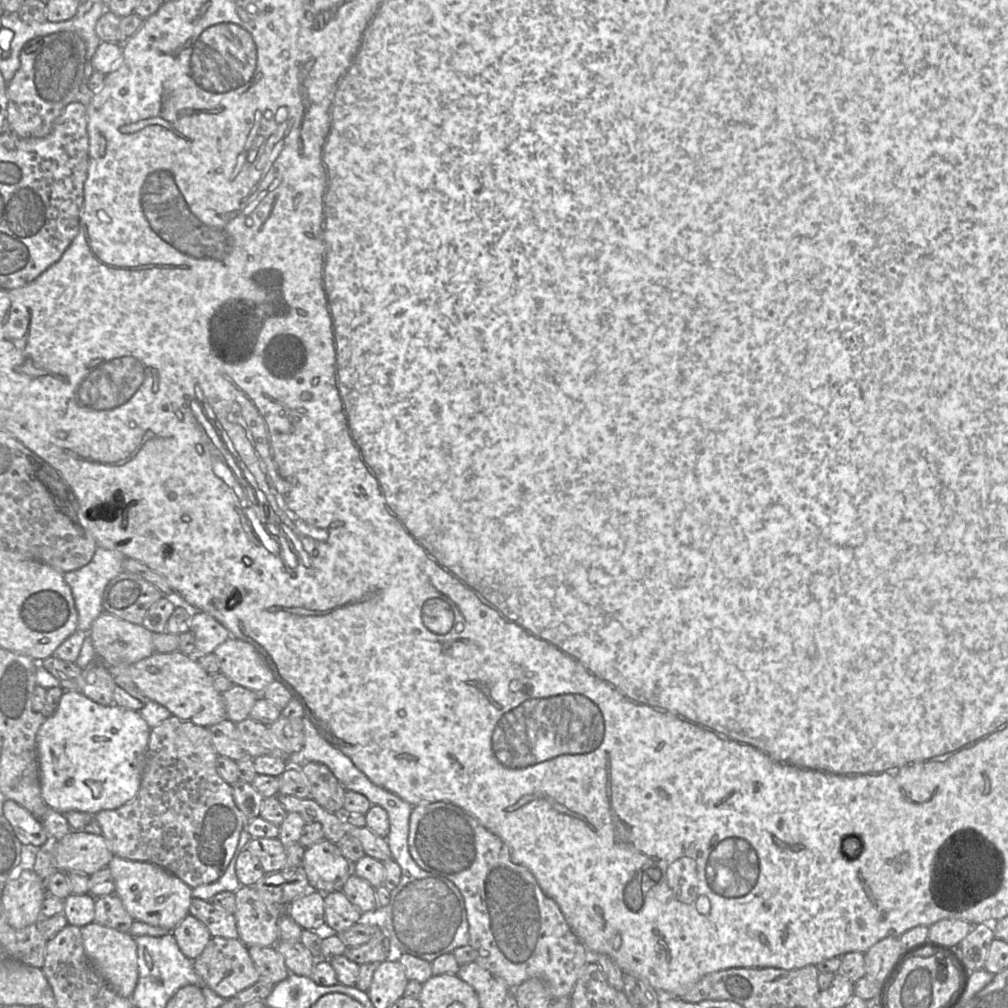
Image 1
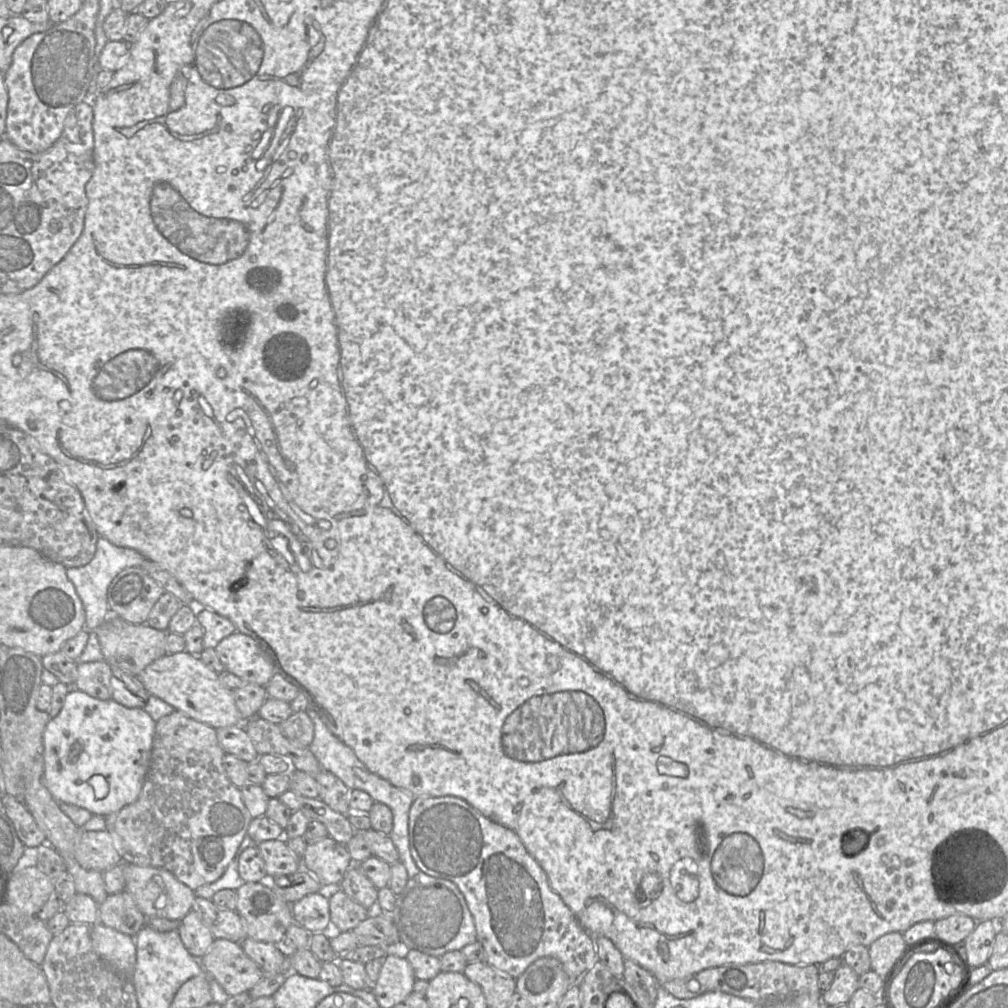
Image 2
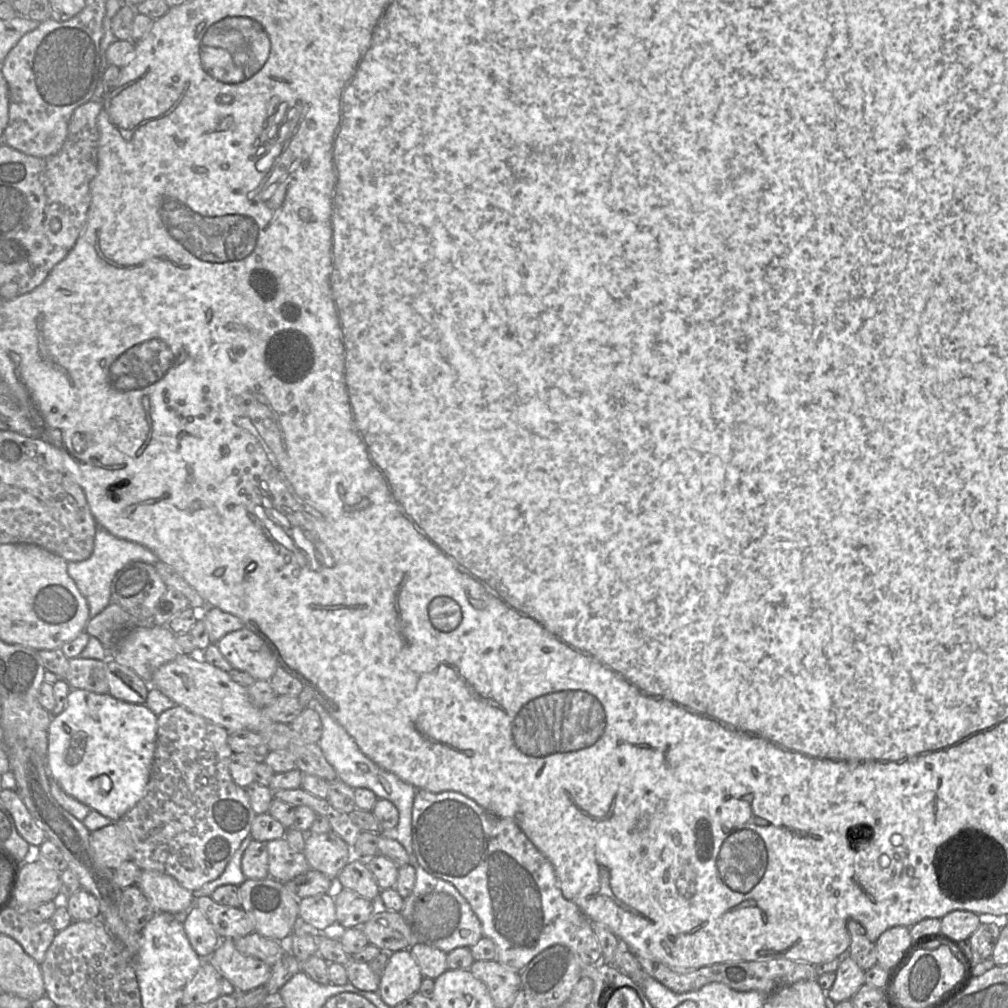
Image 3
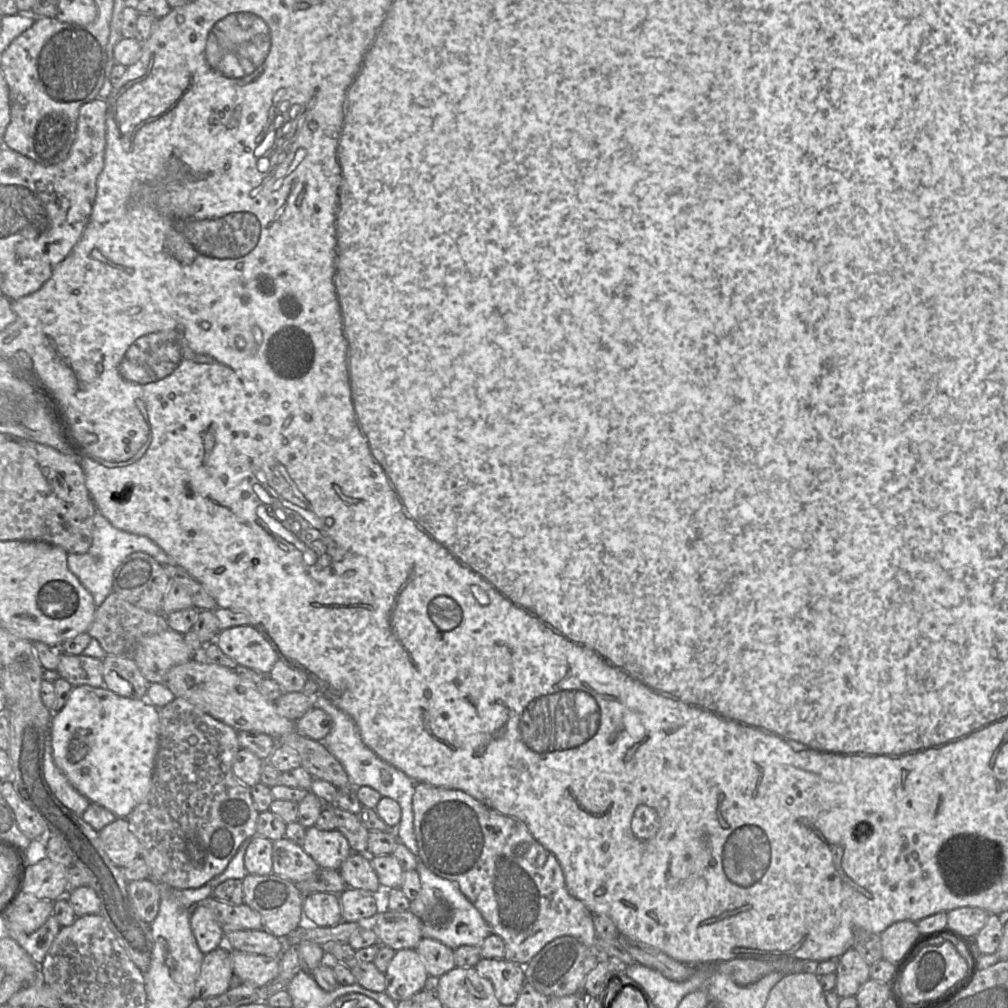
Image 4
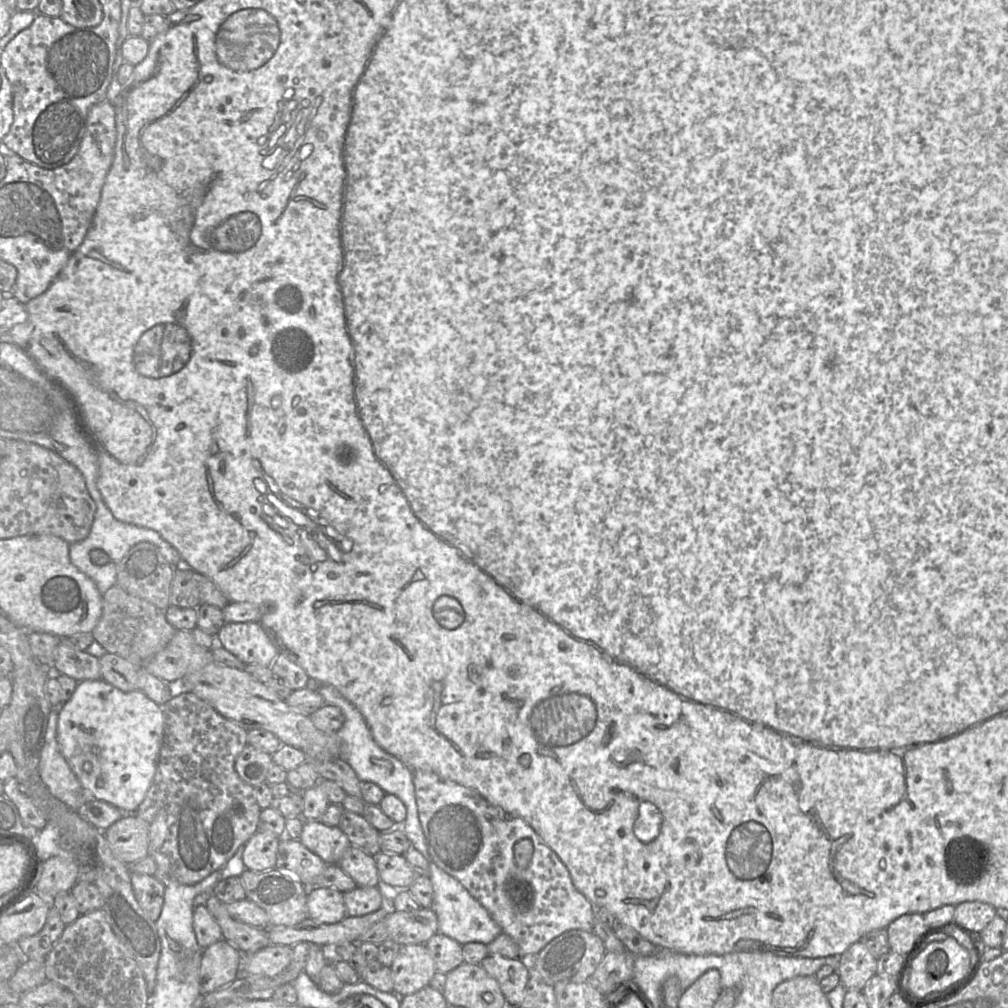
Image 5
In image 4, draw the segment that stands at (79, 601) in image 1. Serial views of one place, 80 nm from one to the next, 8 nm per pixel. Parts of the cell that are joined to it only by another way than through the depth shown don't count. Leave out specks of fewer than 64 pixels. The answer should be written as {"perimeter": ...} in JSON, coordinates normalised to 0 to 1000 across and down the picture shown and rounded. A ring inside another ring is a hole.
{"perimeter":[[[94,503],[90,543],[83,550],[67,549],[66,560],[68,565],[91,590],[94,601],[98,602],[112,586],[114,565],[128,551],[134,548],[144,548],[161,561],[173,560],[169,552],[150,535],[113,523]]]}

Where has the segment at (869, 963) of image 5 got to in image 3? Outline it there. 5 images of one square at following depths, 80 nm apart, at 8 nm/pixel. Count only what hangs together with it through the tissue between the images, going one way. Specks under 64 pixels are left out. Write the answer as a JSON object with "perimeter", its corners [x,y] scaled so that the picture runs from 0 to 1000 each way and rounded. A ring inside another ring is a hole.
{"perimeter":[[[841,946],[833,950],[833,956],[829,962],[829,972],[820,989],[828,995],[843,992],[858,975],[858,964]]]}

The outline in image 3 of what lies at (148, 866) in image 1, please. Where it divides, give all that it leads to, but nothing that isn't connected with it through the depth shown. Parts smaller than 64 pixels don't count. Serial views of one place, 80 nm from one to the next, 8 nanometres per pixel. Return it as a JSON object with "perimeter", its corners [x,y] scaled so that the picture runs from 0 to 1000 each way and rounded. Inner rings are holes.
{"perimeter":[[[141,863],[134,877],[156,905],[177,906],[189,902],[192,886],[169,868],[152,863]]]}

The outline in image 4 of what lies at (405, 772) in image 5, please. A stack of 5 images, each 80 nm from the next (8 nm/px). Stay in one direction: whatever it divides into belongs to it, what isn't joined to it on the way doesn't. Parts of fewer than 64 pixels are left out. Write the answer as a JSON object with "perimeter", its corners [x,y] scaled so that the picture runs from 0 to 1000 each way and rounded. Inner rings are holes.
{"perimeter":[[[315,684],[312,691],[312,701],[318,702],[330,714],[326,728],[319,735],[326,746],[339,758],[345,768],[349,781],[366,780],[380,791],[386,791],[396,797],[399,805],[398,813],[391,823],[396,835],[400,836],[415,851],[415,839],[411,827],[410,789],[413,776],[400,765],[375,751],[358,733],[355,721],[350,713],[330,699]]]}

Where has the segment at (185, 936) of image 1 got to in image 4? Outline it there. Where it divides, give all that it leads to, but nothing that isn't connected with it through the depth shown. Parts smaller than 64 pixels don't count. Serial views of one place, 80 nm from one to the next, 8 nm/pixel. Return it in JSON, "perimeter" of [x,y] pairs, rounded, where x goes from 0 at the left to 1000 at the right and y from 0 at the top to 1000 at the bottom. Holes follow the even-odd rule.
{"perimeter":[[[198,898],[189,906],[188,919],[201,946],[223,938],[222,925],[205,899]]]}

